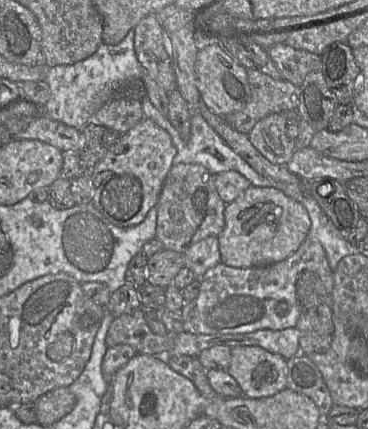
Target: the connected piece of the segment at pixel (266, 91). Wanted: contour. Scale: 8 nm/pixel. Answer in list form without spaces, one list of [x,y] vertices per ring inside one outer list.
[[[247,69],[250,98],[245,107],[224,117],[237,132],[246,134],[254,125],[272,113],[296,110],[300,103],[300,88],[290,81],[276,80],[256,69]]]

